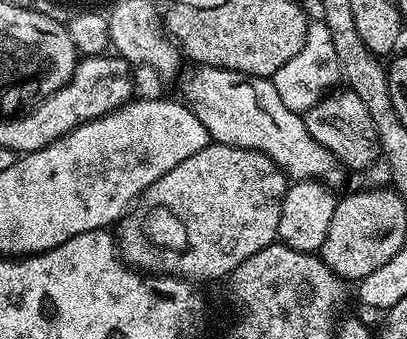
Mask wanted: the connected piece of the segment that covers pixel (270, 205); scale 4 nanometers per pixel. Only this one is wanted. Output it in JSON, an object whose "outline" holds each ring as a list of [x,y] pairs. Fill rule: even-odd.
{"outline":[[[210,142],[205,148],[198,150],[198,154],[190,154],[190,158],[186,158],[186,162],[182,162],[177,168],[167,172],[158,182],[149,186],[139,203],[124,215],[123,220],[119,221],[118,247],[120,254],[123,256],[125,264],[144,274],[178,276],[189,282],[200,282],[200,279],[221,279],[220,281],[223,281],[232,275],[235,268],[242,266],[242,262],[246,262],[246,258],[250,258],[252,254],[258,254],[258,250],[266,250],[266,246],[277,243],[278,218],[282,218],[282,202],[286,198],[289,183],[290,181],[283,170],[273,160],[266,158],[266,154],[262,154],[258,150],[246,150],[245,148]]]}

